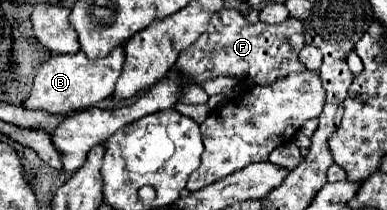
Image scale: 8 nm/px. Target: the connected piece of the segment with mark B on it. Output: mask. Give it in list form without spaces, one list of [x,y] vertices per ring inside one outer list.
[[[117,45],[117,49],[109,53],[109,57],[101,57],[101,59],[89,59],[81,51],[73,55],[55,55],[49,61],[45,61],[37,71],[31,97],[23,103],[23,107],[43,109],[47,113],[67,113],[75,109],[93,107],[113,95],[115,83],[123,69],[123,59],[125,59],[123,45]]]

